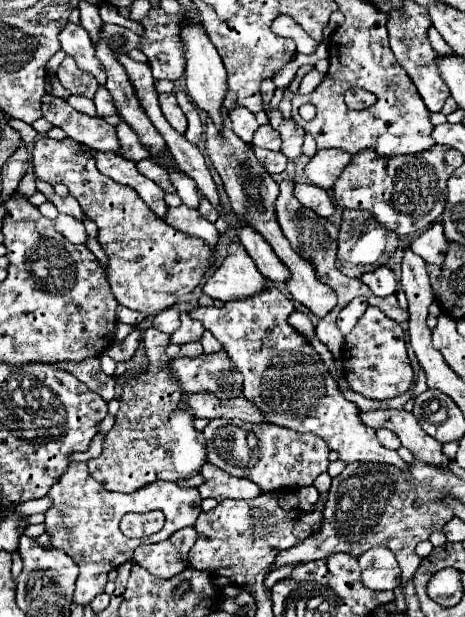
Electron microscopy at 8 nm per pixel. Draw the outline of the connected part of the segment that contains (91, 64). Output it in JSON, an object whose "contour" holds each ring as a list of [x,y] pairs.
{"contour":[[[66,24],[58,36],[62,50],[76,60],[76,66],[92,74],[99,84],[104,85],[106,72],[102,63],[94,56],[94,44],[88,32],[78,24]]]}

